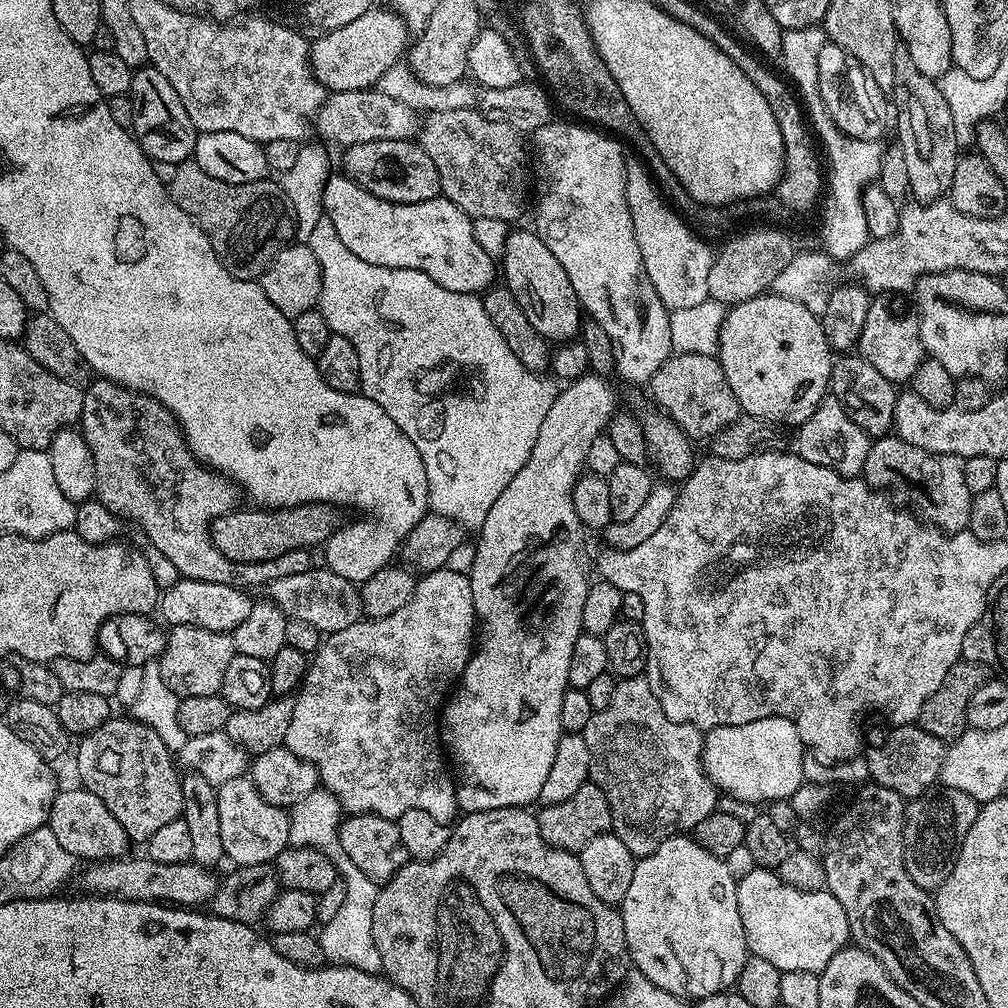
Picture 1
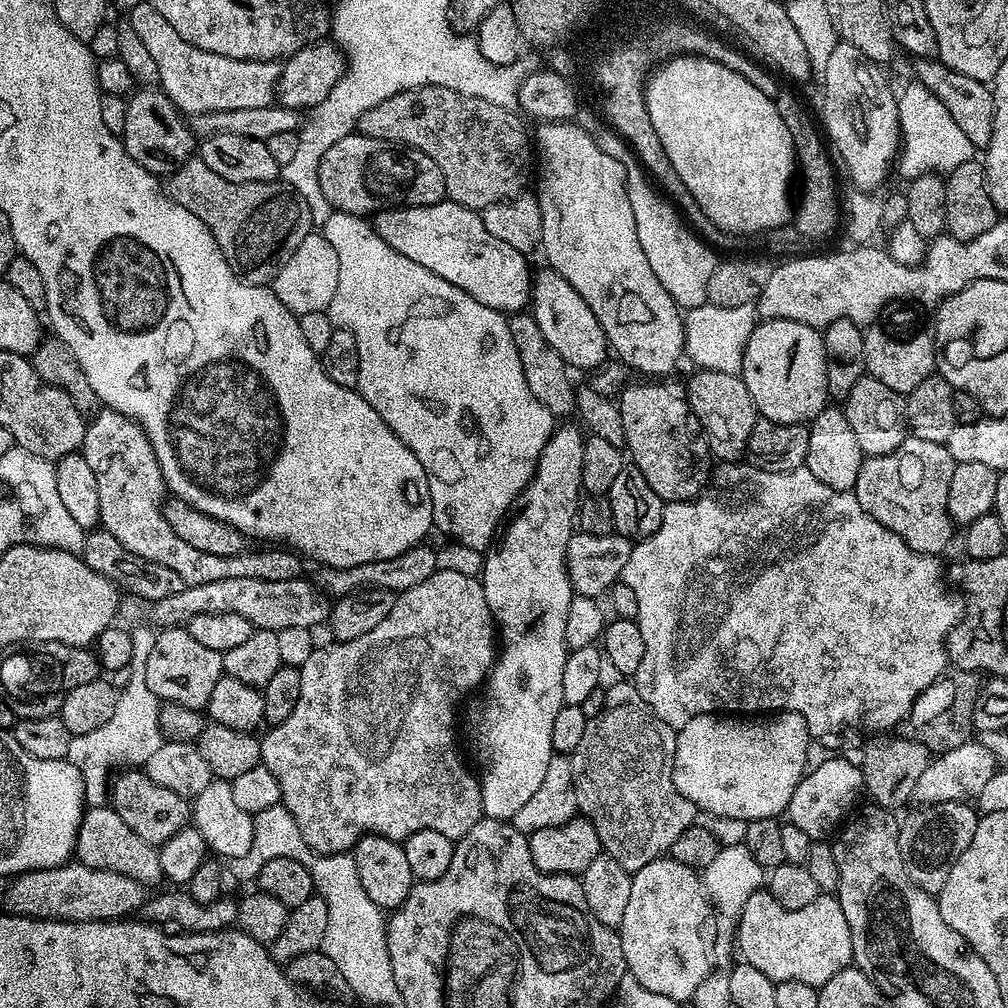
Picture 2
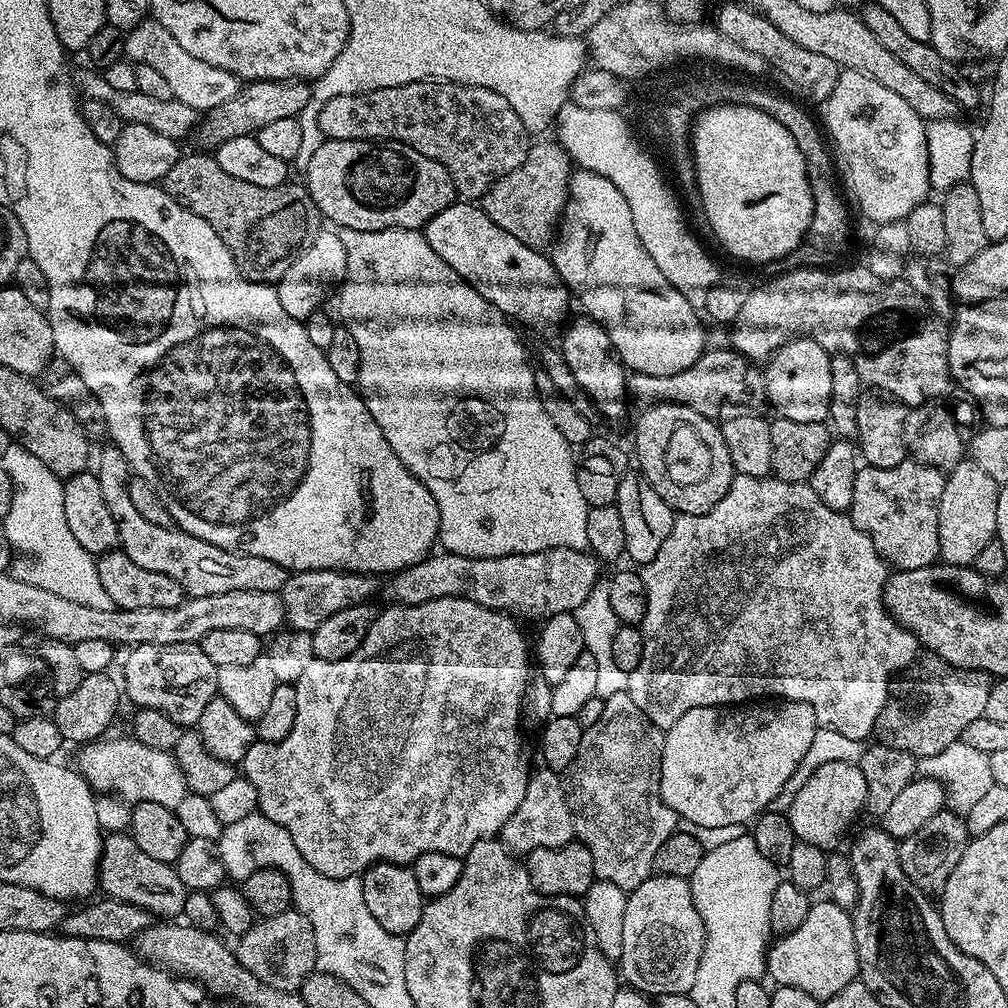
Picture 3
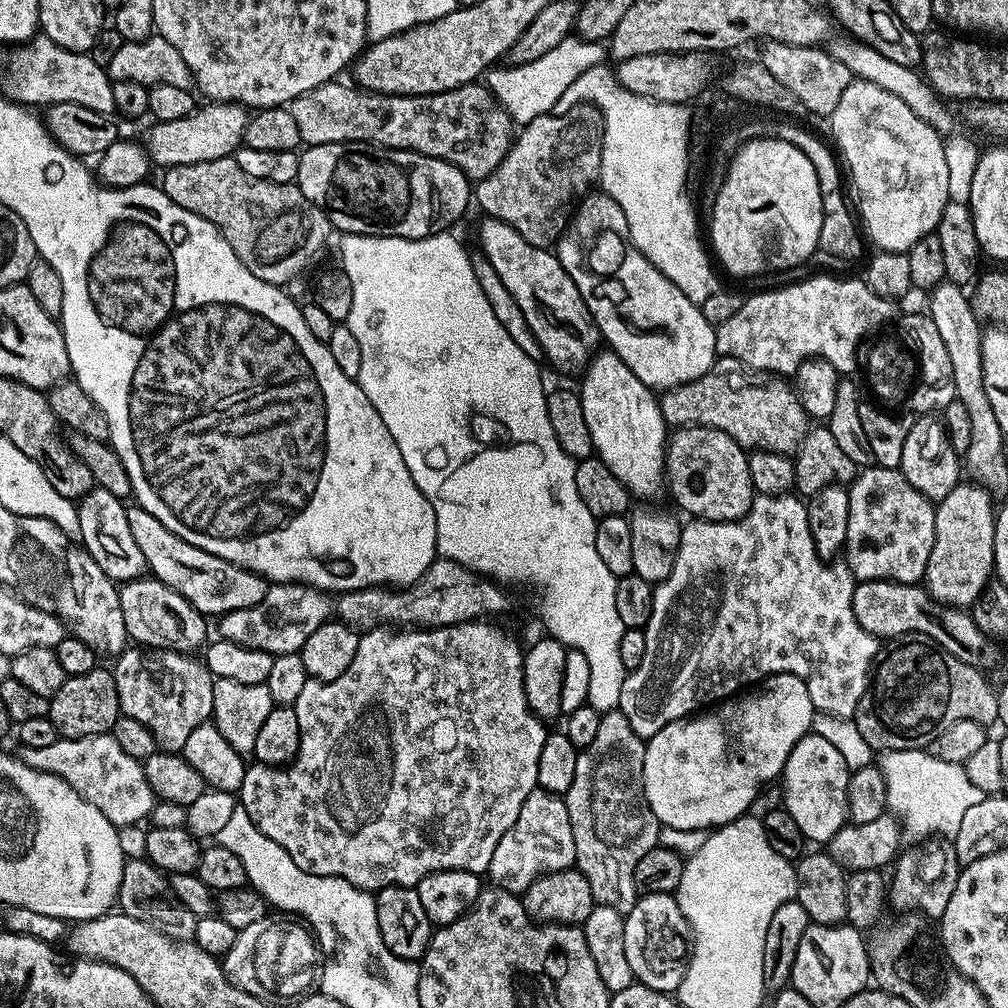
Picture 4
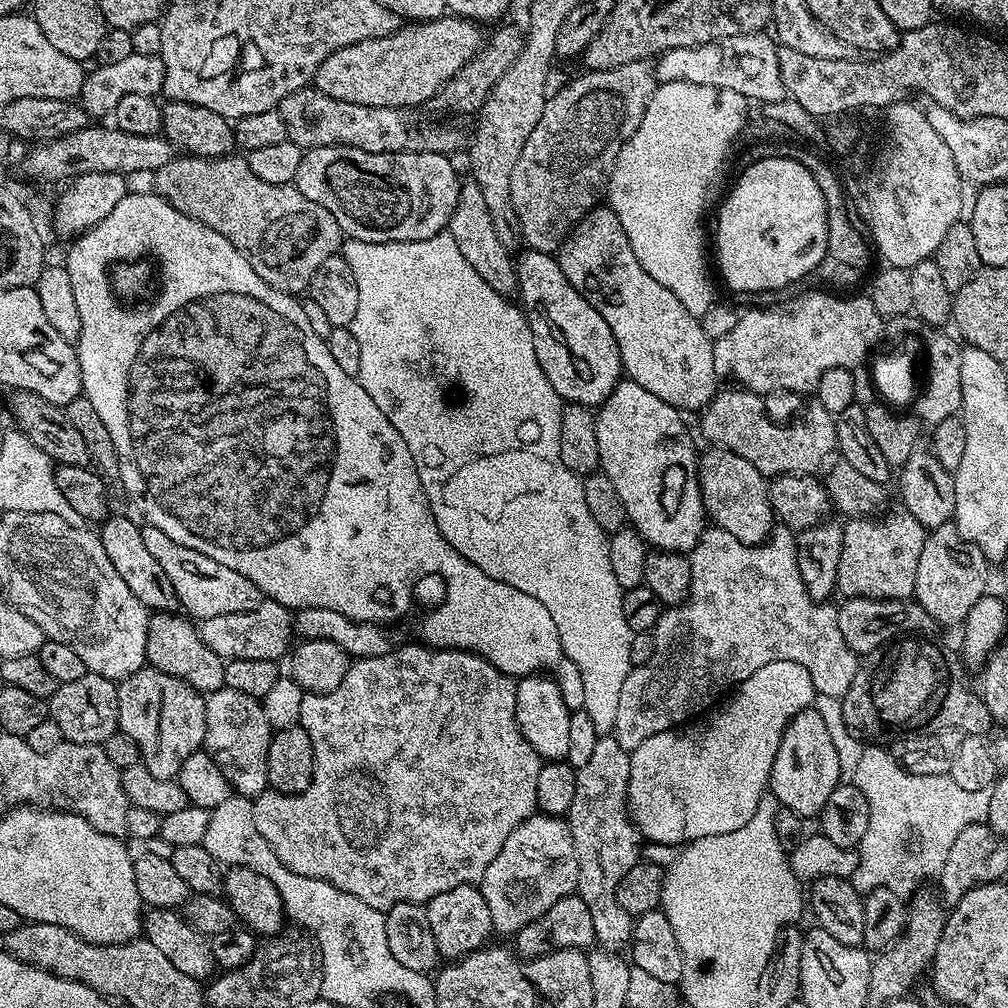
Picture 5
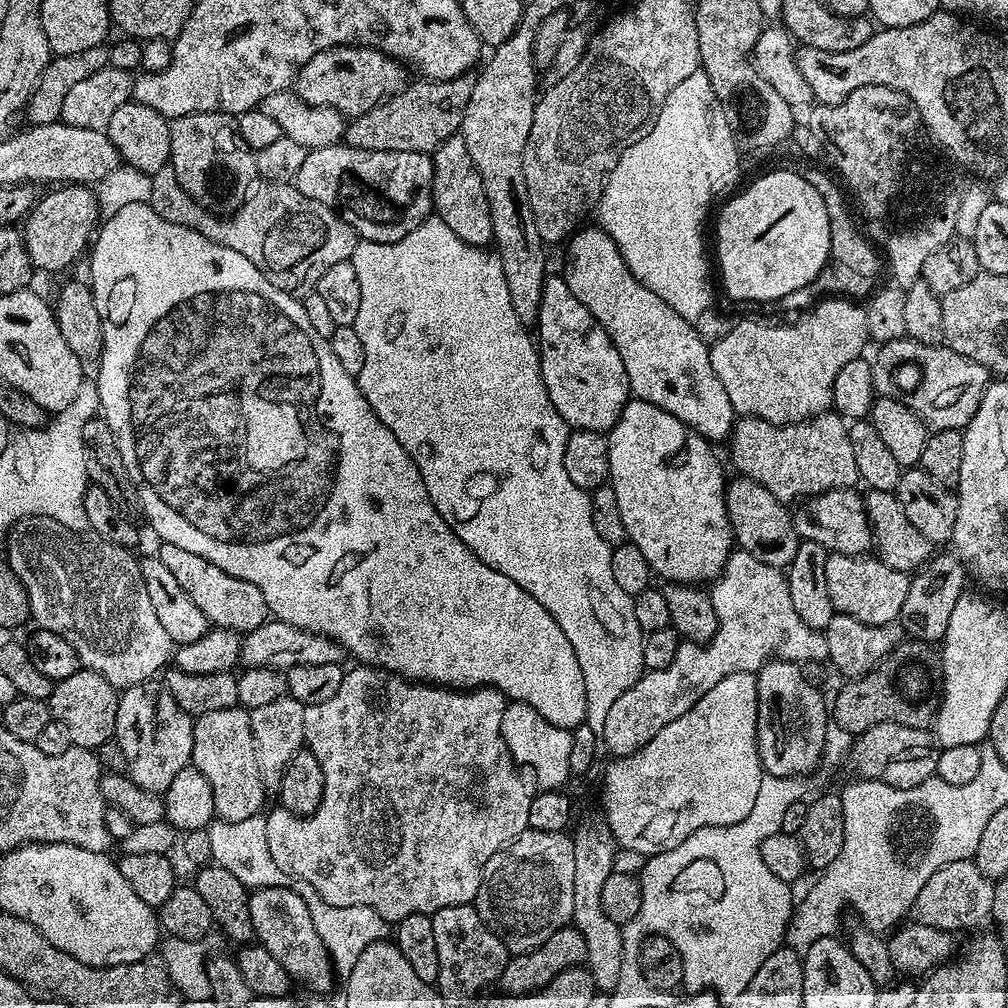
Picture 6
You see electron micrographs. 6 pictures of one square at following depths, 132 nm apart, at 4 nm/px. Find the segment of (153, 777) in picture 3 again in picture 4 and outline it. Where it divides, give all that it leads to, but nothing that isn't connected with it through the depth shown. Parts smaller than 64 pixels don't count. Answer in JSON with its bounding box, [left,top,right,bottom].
[18,734,158,829]

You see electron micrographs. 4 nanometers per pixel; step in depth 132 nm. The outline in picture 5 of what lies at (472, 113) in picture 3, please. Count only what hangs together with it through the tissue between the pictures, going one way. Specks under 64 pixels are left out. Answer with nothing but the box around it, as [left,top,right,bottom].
[278,86,466,154]

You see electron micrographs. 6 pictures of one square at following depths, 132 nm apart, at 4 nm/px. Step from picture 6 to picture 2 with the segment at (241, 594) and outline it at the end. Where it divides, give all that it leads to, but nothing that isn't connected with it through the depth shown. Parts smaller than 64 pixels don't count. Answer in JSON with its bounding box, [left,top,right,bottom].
[82,407,302,585]

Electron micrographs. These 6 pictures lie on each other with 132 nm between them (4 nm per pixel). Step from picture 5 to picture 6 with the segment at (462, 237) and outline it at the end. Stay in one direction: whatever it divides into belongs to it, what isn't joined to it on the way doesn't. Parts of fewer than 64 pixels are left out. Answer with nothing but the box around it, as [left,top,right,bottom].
[431,134,493,246]

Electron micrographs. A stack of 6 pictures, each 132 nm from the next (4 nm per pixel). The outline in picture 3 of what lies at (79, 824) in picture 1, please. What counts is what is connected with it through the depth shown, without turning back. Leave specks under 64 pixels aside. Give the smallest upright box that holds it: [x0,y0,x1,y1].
[98,831,189,918]

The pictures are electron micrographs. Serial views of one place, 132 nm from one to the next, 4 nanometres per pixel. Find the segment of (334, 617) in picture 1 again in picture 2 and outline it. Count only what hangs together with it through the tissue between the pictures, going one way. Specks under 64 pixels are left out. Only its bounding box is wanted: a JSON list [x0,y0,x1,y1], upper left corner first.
[155,578,330,633]

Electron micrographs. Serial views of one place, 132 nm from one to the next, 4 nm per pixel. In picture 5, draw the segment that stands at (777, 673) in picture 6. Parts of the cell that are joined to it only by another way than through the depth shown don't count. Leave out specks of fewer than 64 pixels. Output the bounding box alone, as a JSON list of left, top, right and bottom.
[768,707,842,818]

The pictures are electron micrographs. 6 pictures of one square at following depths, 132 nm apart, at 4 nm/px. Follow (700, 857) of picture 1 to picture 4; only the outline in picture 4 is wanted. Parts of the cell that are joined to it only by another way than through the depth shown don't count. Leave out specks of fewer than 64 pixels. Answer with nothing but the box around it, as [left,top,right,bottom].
[624,892,692,994]

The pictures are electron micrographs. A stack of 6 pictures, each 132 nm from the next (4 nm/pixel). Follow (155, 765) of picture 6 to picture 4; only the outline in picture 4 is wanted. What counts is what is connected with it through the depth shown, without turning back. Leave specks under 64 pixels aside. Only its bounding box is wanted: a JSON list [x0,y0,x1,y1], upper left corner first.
[111,646,214,753]

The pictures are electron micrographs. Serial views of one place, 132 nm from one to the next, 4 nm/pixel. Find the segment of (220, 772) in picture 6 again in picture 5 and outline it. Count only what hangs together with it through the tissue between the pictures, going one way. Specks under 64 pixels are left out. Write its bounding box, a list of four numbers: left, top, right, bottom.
[204,688,272,798]

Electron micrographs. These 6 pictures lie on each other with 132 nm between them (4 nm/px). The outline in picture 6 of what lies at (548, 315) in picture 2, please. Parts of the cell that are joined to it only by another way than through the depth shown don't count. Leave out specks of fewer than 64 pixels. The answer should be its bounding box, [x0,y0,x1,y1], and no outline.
[607,399,734,582]

